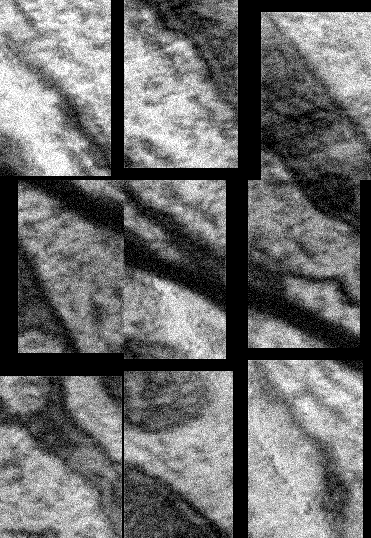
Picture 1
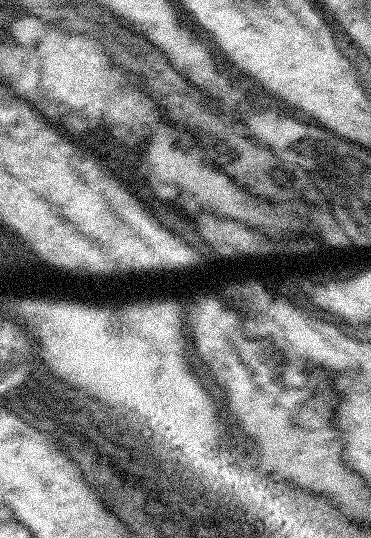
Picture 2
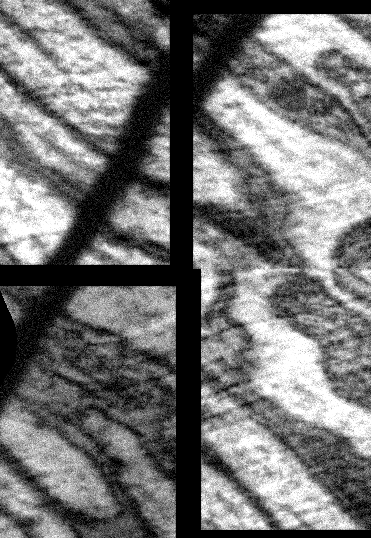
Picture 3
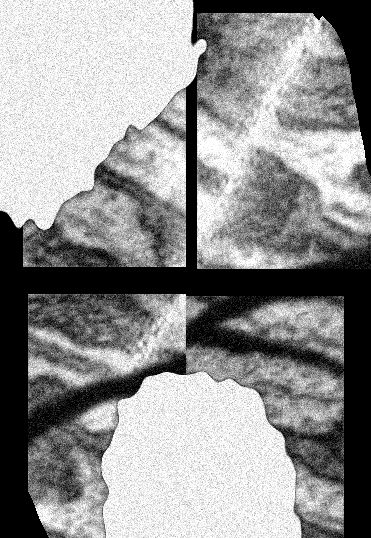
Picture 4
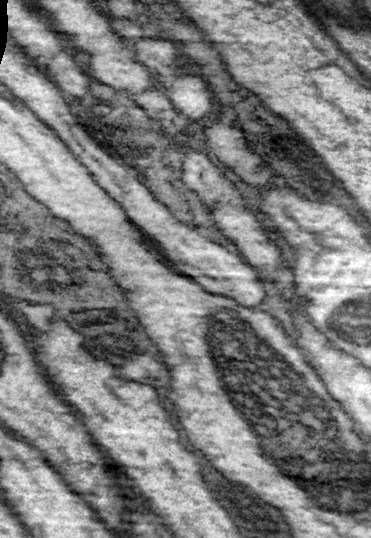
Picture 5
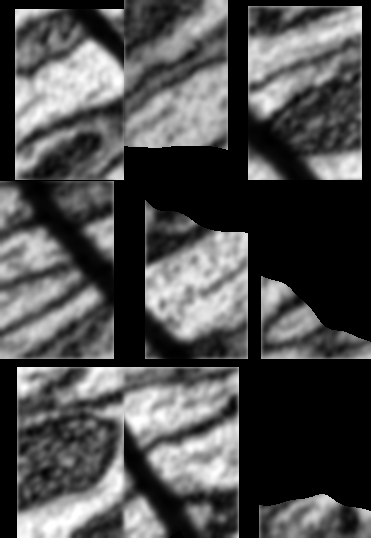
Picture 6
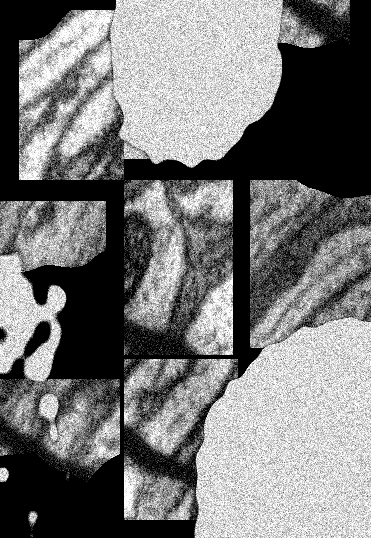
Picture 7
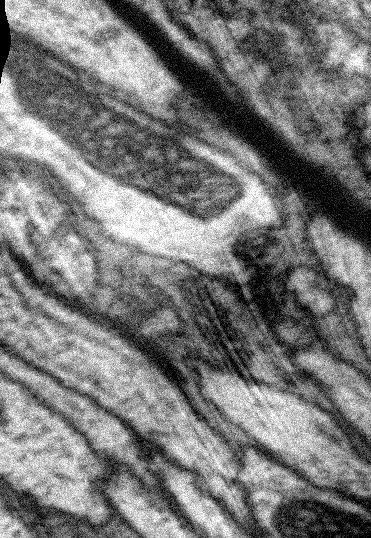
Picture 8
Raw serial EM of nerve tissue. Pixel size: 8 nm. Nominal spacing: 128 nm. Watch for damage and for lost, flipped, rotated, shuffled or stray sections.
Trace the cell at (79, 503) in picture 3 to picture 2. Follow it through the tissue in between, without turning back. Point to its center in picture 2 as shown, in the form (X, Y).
(45, 489)

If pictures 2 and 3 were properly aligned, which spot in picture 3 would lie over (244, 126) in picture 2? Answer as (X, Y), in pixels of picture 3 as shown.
(278, 36)

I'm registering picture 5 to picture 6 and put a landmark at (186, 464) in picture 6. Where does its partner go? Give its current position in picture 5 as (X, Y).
(124, 504)

